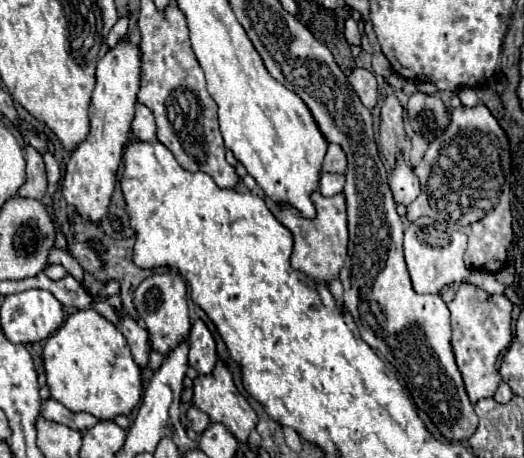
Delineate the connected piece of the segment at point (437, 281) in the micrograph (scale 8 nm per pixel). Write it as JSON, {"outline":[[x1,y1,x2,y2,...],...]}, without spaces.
{"outline":[[420,217,412,221,404,229,404,255,406,255,406,265,408,273,414,285,416,293,440,293,442,287,470,281,478,287,484,287,488,293,504,293,506,285,498,283,494,274,478,269,466,269,462,255,466,251,466,235,462,231,450,229,444,223,438,223,428,217]]}

